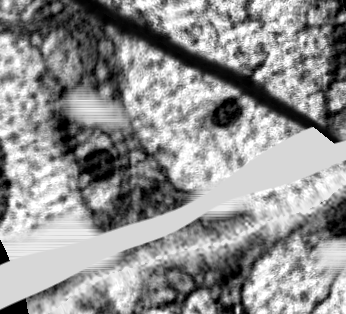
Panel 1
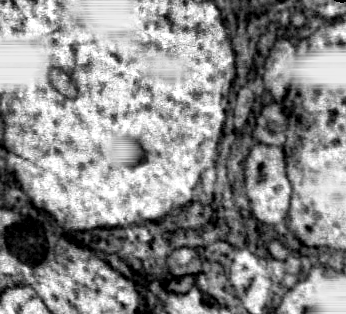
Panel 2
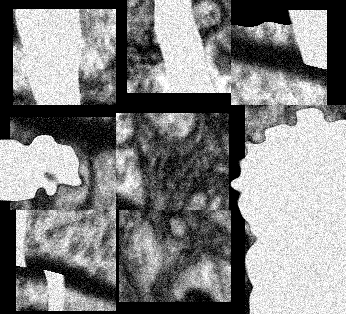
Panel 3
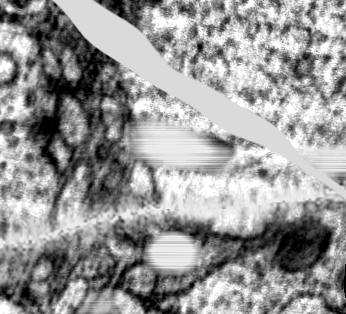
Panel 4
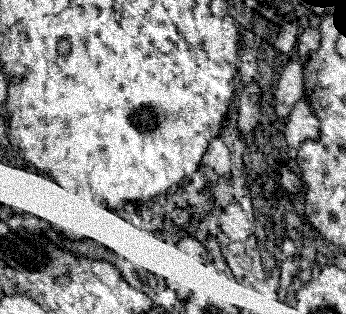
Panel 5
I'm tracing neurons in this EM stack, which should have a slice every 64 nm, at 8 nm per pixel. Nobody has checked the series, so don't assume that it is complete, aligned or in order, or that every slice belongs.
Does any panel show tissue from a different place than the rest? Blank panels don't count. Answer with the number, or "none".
none

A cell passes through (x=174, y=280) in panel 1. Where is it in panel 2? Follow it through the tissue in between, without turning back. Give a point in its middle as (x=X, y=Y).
(x=180, y=286)

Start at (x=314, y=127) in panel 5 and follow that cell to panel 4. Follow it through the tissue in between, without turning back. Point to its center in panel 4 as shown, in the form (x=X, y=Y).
(x=59, y=153)

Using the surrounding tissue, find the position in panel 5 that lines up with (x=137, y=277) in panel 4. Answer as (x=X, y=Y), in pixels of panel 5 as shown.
(x=193, y=251)

